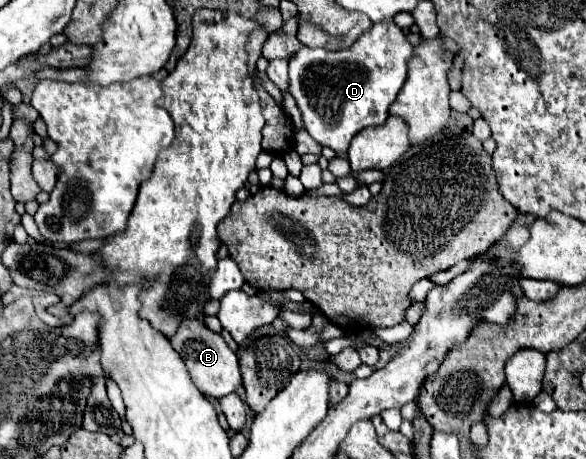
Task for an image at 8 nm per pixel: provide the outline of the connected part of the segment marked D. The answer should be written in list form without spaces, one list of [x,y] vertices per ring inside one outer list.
[[[393,20],[373,24],[371,30],[361,34],[355,44],[345,50],[301,46],[301,50],[297,50],[297,54],[289,60],[289,92],[297,100],[307,132],[321,146],[329,146],[337,152],[337,156],[343,156],[357,132],[369,126],[381,126],[387,120],[389,106],[395,102],[401,86],[407,80],[409,58],[413,58],[413,44]]]

